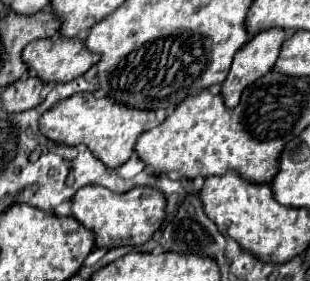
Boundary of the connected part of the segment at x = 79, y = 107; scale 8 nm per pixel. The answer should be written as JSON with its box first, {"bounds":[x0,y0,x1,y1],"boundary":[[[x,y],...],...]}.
{"bounds":[39,92,159,168],"boundary":[[[93,92],[75,94],[67,100],[61,100],[55,108],[45,112],[39,120],[39,128],[49,140],[57,144],[67,144],[67,146],[85,144],[109,168],[119,168],[121,164],[125,164],[133,154],[139,134],[155,126],[159,126],[155,112],[125,108],[115,100],[109,100],[107,96],[97,96]]]}

